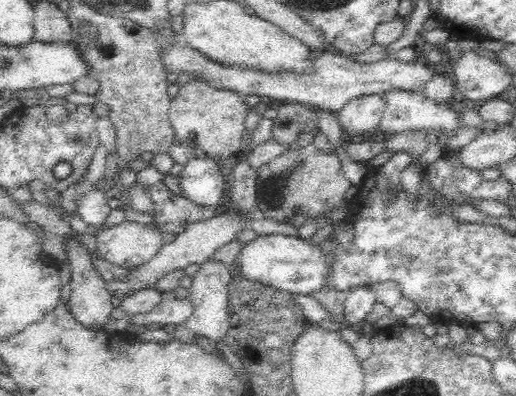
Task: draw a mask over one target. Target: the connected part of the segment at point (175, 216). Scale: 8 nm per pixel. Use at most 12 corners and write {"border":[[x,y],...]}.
{"border":[[163,182],[148,187],[161,233],[180,233],[216,209],[172,194]]}

